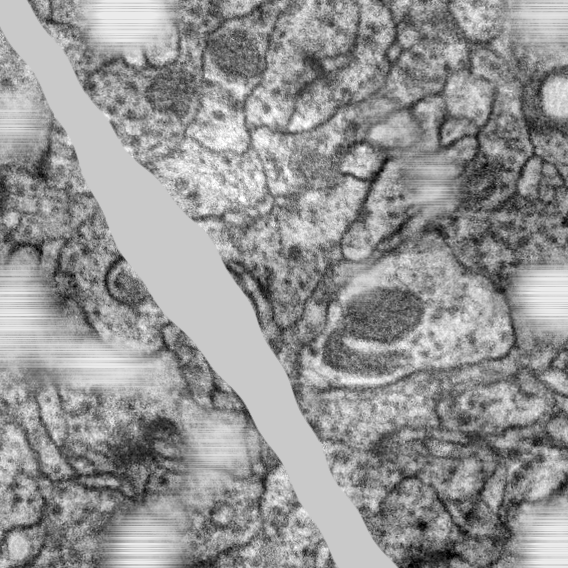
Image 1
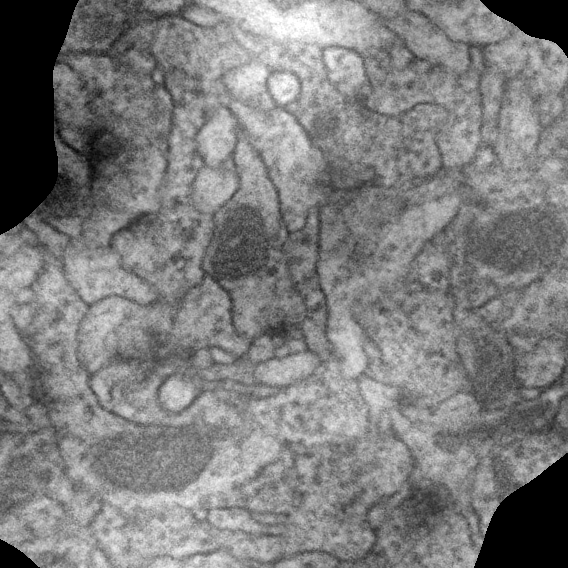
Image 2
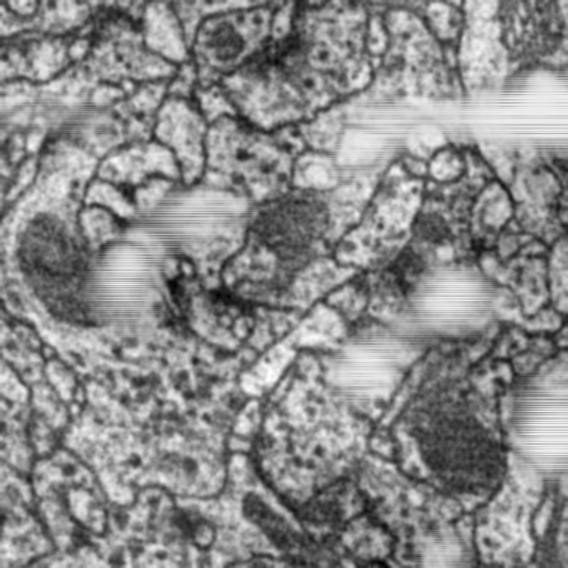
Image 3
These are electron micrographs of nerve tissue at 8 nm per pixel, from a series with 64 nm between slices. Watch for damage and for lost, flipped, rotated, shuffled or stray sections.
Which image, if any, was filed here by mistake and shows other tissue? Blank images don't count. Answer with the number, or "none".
none

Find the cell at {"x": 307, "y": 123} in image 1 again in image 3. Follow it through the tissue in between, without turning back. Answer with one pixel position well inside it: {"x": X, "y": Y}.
{"x": 324, "y": 60}

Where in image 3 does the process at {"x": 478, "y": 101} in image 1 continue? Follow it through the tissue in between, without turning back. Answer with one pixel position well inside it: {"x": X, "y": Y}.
{"x": 422, "y": 142}

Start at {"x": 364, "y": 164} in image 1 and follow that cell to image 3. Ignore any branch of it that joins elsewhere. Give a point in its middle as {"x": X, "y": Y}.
{"x": 314, "y": 171}

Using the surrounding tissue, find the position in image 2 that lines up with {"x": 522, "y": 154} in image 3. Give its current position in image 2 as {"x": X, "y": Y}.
{"x": 318, "y": 15}

